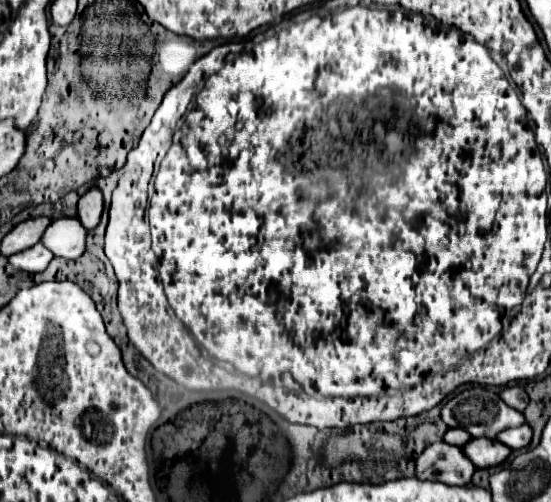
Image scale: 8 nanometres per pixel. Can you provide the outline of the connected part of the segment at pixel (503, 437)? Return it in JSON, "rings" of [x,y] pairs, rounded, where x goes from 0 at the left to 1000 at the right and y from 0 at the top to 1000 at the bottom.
{"rings":[[[947,845],[947,849],[936,849],[936,853],[922,853],[922,857],[911,857],[907,865],[900,865],[900,876],[918,884],[922,892],[951,892],[958,888],[958,880],[966,876],[966,857],[958,845]]]}

